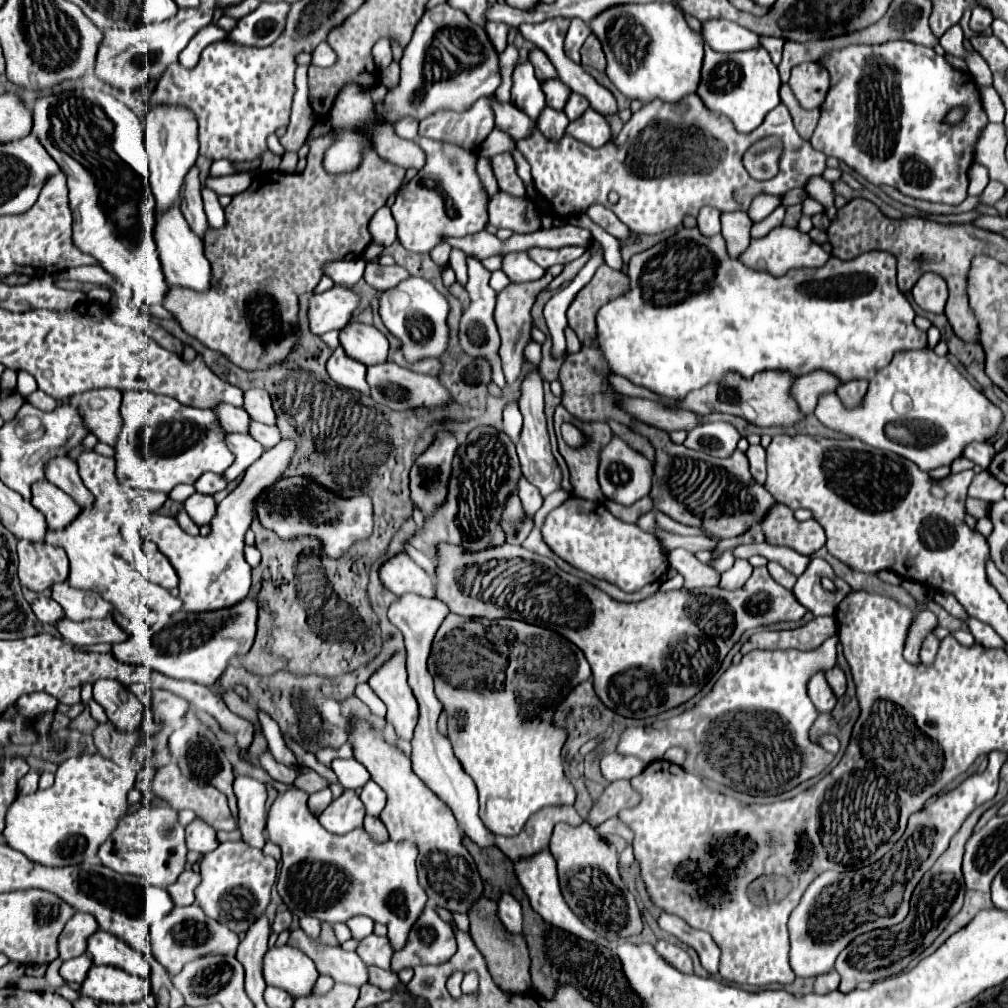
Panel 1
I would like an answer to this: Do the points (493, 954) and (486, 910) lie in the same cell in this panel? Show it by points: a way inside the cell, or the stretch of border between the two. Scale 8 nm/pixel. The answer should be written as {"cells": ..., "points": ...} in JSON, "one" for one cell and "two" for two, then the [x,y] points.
{"cells":"one","points":[[487,932]]}

